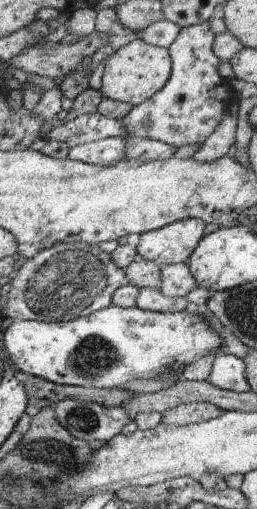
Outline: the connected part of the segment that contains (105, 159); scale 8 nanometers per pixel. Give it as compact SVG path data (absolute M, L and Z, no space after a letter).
M108 137L102 140L80 144L70 148L68 159L96 164L98 166L108 166L116 164L124 159L124 146L126 141L123 137Z

